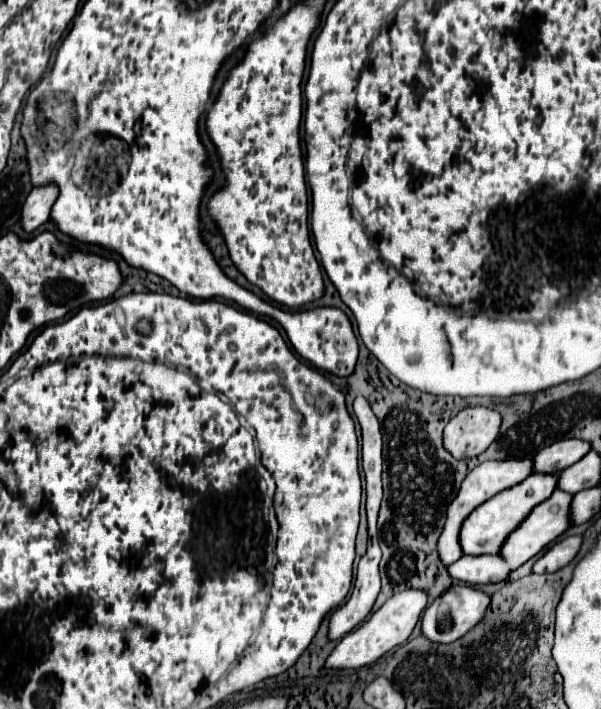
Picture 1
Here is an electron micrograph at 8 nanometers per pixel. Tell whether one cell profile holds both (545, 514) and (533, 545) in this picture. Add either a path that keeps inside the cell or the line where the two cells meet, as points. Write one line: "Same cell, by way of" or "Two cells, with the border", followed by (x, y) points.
Same cell, by way of (533, 530)

